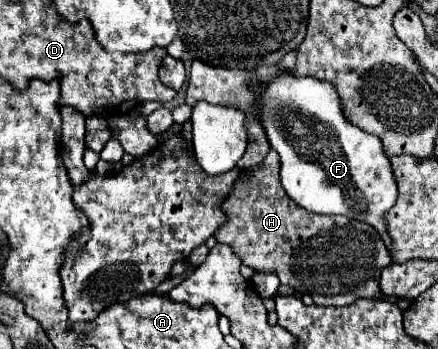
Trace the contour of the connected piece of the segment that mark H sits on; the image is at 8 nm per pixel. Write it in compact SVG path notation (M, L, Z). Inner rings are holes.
M269 150L265 160L237 178L233 190L223 200L223 212L227 214L227 222L219 226L215 232L217 242L231 246L233 254L241 258L241 262L253 270L275 272L281 284L293 286L299 294L307 294L319 306L347 306L359 298L377 298L379 290L379 274L385 266L391 264L391 254L371 224L357 222L349 216L321 216L311 214L305 208L297 206L281 188L279 182L279 156Z

